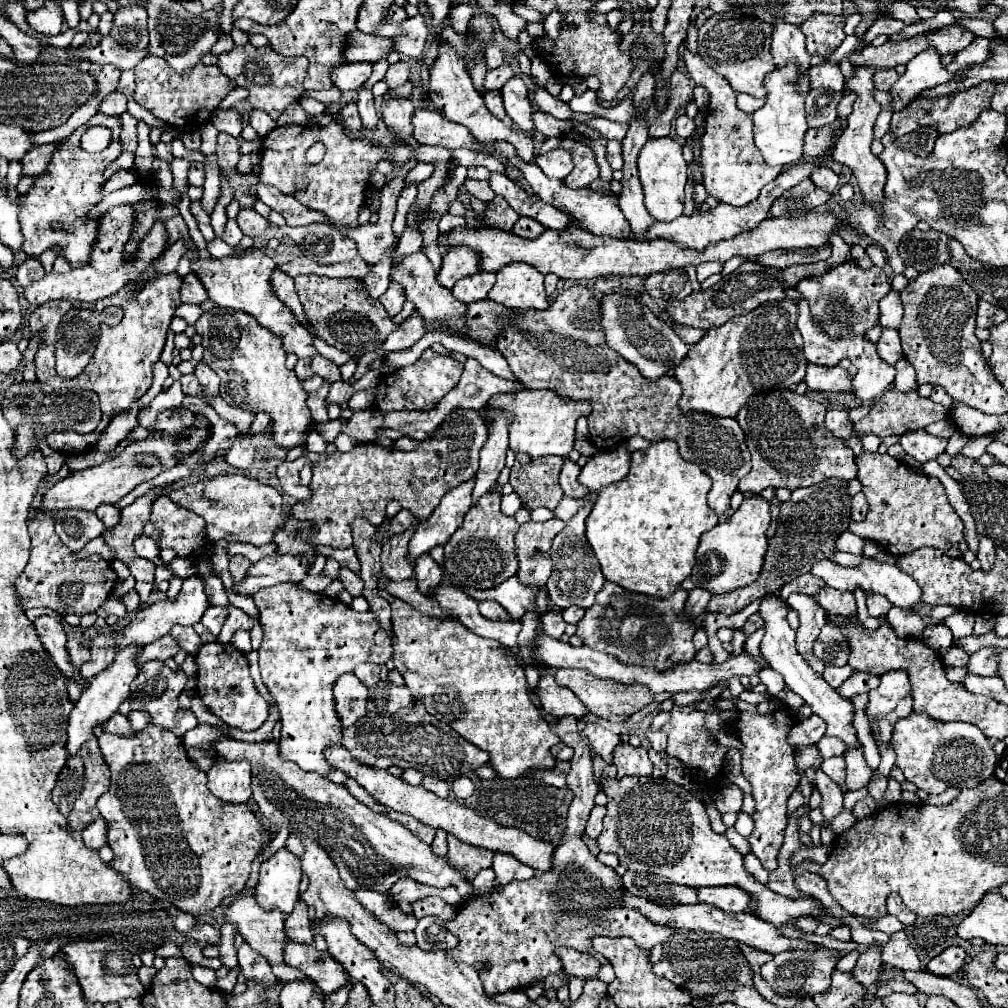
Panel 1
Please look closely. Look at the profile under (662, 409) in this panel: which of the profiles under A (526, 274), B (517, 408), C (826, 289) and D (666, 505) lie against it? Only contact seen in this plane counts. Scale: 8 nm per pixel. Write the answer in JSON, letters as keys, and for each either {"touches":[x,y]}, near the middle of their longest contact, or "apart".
{"A":{"touches":[533,309]},"B":{"touches":[543,388]},"C":"apart","D":{"touches":[698,465]}}

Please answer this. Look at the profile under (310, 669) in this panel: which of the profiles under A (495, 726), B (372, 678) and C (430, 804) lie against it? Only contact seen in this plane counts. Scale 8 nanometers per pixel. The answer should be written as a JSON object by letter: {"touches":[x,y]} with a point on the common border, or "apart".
{"A":{"touches":[392,647]},"B":{"touches":[366,662]},"C":{"touches":[325,756]}}

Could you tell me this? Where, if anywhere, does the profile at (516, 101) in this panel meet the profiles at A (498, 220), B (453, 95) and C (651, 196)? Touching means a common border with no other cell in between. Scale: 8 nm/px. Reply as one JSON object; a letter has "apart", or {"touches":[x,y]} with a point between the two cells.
{"A":"apart","B":{"touches":[525,131]},"C":"apart"}

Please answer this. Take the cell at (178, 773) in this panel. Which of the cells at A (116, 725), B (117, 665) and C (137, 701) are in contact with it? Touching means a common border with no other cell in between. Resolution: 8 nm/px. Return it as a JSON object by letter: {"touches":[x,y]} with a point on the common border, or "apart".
{"A":{"touches":[117,733]},"B":{"touches":[95,727]},"C":{"touches":[166,730]}}

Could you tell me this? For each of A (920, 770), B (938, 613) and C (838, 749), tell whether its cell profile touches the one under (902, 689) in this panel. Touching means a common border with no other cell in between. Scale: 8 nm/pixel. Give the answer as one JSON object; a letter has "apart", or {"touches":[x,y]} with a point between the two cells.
{"A":{"touches":[894,726]},"B":"apart","C":"apart"}

